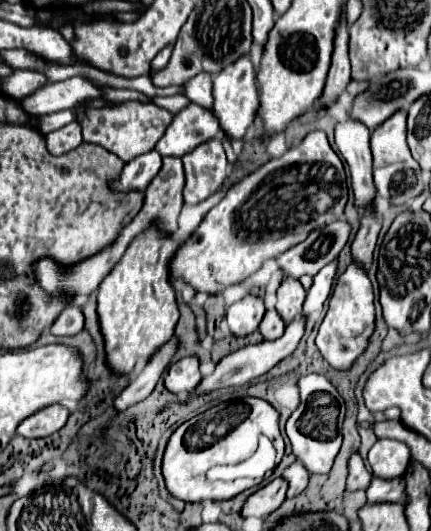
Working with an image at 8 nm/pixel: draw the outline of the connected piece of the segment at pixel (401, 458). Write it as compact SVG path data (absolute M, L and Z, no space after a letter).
M390 438L376 440L376 444L368 452L368 462L374 470L374 476L380 478L402 476L406 472L408 460L410 460L410 450L400 440L390 440Z

